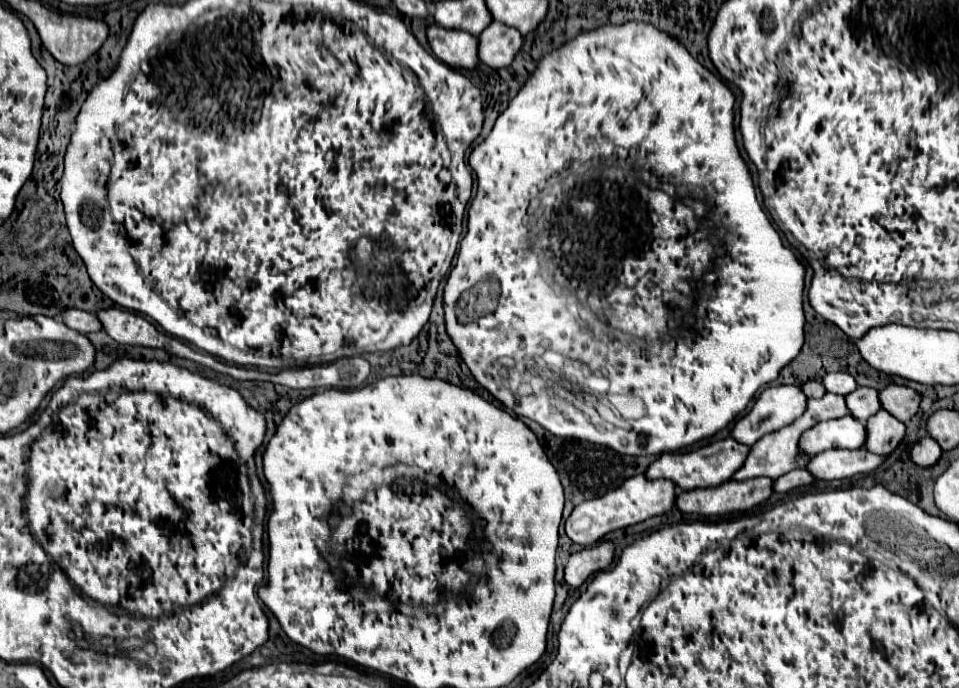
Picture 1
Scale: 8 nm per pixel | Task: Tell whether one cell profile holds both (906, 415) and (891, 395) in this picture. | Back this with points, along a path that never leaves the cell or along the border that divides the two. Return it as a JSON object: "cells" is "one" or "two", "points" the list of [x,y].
{"cells":"one","points":[[895,407]]}

